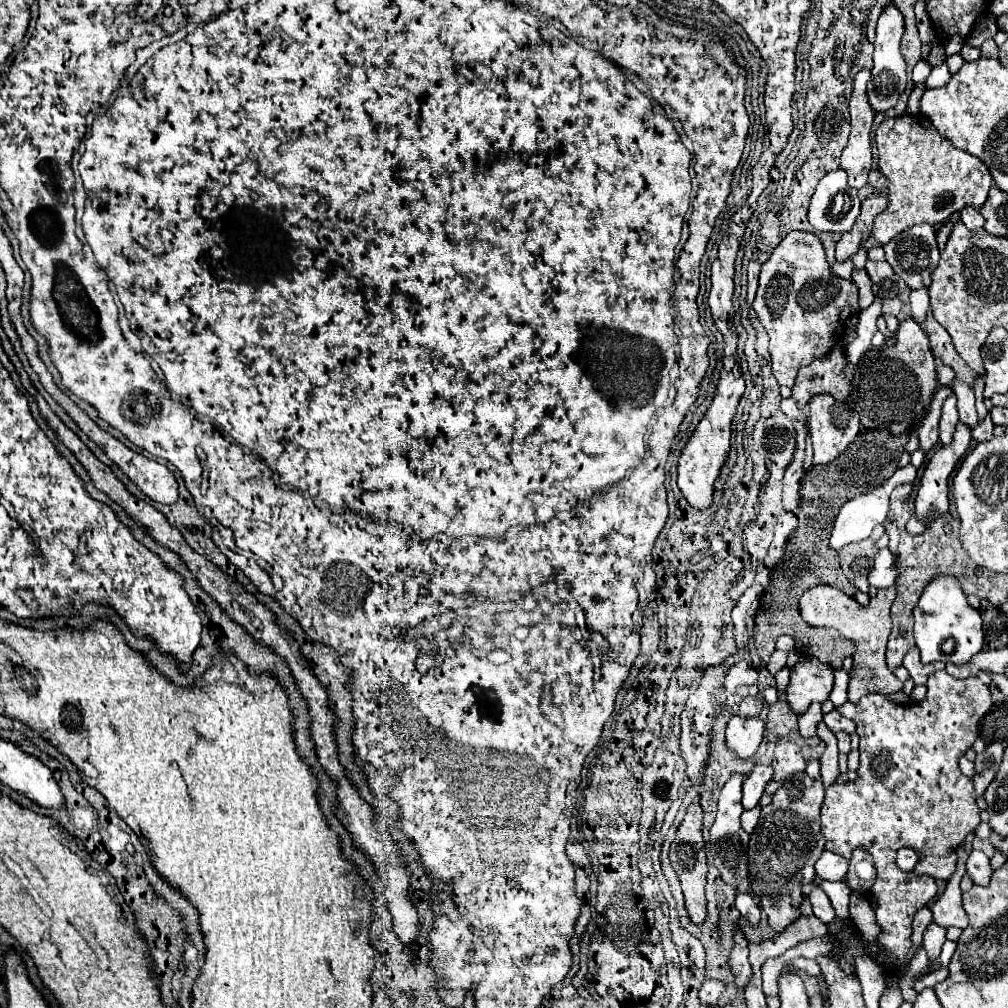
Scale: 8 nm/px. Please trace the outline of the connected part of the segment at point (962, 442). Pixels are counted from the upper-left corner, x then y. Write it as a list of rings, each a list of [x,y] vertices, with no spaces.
[[[963,423],[957,425],[953,443],[949,447],[939,447],[927,461],[927,467],[919,479],[919,489],[915,497],[915,517],[923,523],[929,519],[931,507],[937,509],[937,517],[945,515],[949,509],[949,475],[963,459],[971,443],[971,429]]]

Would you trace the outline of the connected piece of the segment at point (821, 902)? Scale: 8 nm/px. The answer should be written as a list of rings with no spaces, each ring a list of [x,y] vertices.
[[[815,889],[811,895],[809,895],[809,901],[813,905],[813,913],[817,919],[821,919],[825,925],[833,923],[836,918],[835,911],[832,907],[829,897],[825,895],[823,889]]]

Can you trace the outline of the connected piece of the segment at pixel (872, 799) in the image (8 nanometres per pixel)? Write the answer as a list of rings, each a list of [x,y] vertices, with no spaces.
[[[935,671],[927,681],[927,697],[915,705],[897,705],[879,693],[865,695],[859,703],[845,703],[837,711],[855,721],[857,735],[861,739],[859,753],[861,765],[857,769],[859,777],[849,783],[829,785],[825,791],[825,801],[821,805],[821,833],[825,837],[825,849],[851,857],[851,851],[859,845],[875,857],[877,881],[871,895],[879,899],[875,907],[877,925],[883,929],[879,935],[879,945],[889,951],[885,959],[887,967],[899,967],[903,961],[913,959],[917,947],[911,943],[911,923],[915,913],[925,907],[937,893],[937,885],[929,875],[905,873],[897,867],[897,851],[901,847],[911,847],[921,855],[947,855],[951,853],[967,833],[973,833],[981,823],[981,809],[975,803],[973,781],[967,779],[959,769],[959,759],[973,747],[979,737],[979,721],[991,709],[991,693],[985,683],[977,677],[955,679],[947,671]]]

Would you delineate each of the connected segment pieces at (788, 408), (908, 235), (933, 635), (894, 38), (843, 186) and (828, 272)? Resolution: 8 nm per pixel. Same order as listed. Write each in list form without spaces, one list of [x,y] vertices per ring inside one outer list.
[[[787,397],[787,399],[781,401],[781,411],[783,411],[787,417],[791,417],[791,419],[799,419],[799,421],[805,419],[803,411],[797,407],[797,401],[795,401],[793,397]]]
[[[927,223],[901,231],[883,249],[887,263],[911,289],[931,285],[931,273],[941,261],[933,225]]]
[[[937,575],[935,579],[931,579],[931,583],[925,585],[917,605],[913,607],[913,619],[913,637],[915,645],[921,651],[923,663],[943,661],[961,665],[983,649],[985,635],[981,615],[977,609],[969,605],[961,583],[957,583],[957,577]]]
[[[887,3],[879,21],[877,21],[877,37],[875,37],[875,53],[873,53],[873,69],[867,85],[867,97],[873,111],[887,111],[897,105],[901,93],[907,89],[907,63],[901,55],[901,39],[905,35],[905,19],[903,13],[895,7],[895,3]]]
[[[843,169],[827,173],[811,197],[807,219],[819,231],[843,233],[853,227],[861,213],[857,189],[847,185]]]
[[[807,231],[787,233],[761,265],[753,309],[771,337],[769,353],[773,375],[779,385],[787,387],[793,387],[799,367],[809,365],[843,341],[847,321],[861,311],[857,285],[833,273],[823,243],[817,235]]]

